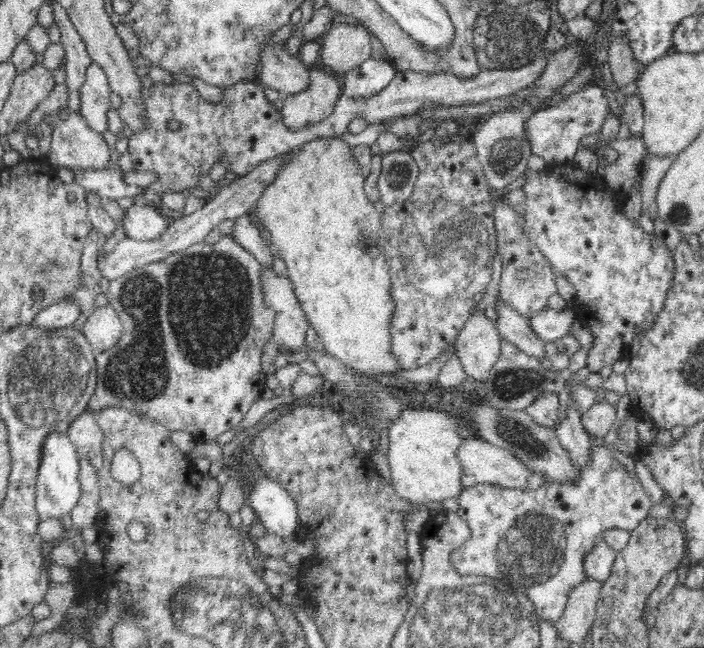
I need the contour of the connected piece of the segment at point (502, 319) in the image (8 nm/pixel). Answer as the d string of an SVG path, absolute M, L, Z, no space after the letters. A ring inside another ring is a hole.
M501 298L494 307L497 310L496 322L500 337L517 346L528 356L538 360L546 358L545 342L530 327L529 319L510 308Z

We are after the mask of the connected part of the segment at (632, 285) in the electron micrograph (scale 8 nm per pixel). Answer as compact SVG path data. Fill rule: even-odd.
M564 162L560 164L547 164L544 169L538 172L531 171L527 173L526 178L526 184L524 184L522 188L527 197L527 206L524 214L527 235L529 236L529 240L534 243L539 248L539 251L549 260L553 270L564 276L577 290L578 310L582 310L581 321L583 325L592 332L593 336L593 345L587 354L586 366L591 372L598 373L601 368L612 365L616 360L621 360L622 350L624 350L626 346L629 346L632 340L634 340L634 337L638 334L644 334L646 330L650 330L650 328L654 326L655 318L662 310L667 290L671 287L671 282L674 278L675 260L669 253L670 249L668 249L661 240L655 237L654 232L652 235L646 234L638 223L632 223L632 221L622 213L622 211L624 211L623 202L626 200L626 195L616 192L615 190L610 190L607 184L600 177L596 176L596 174L584 171L572 162Z

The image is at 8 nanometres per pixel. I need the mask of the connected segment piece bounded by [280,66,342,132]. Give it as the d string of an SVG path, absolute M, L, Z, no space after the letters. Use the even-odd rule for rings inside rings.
M310 66L309 78L311 84L306 91L283 97L282 123L290 131L326 121L342 95L342 79L337 74Z

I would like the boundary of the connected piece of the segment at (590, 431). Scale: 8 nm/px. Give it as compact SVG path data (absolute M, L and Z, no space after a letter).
M605 402L594 403L581 414L584 432L594 441L603 441L605 434L616 424L616 406Z

